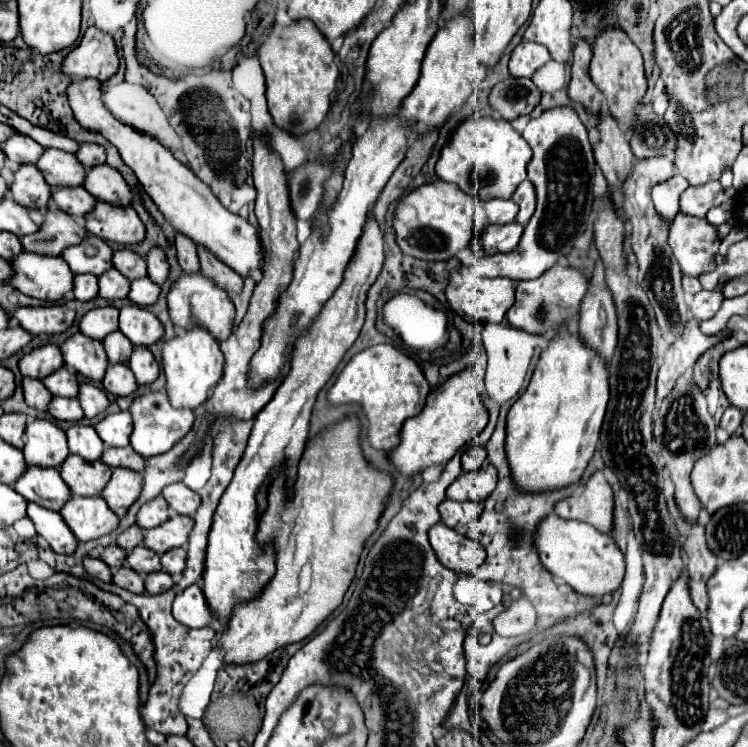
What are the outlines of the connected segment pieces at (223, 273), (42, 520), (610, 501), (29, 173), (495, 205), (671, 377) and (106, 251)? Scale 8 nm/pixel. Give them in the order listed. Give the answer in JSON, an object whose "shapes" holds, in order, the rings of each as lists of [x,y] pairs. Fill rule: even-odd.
{"shapes":[[[[198,246],[198,258],[200,258],[200,270],[212,278],[220,288],[224,288],[230,294],[236,294],[242,290],[242,282],[244,278],[238,276],[234,270],[230,270],[230,266],[222,264],[214,254],[210,254],[206,248]]],[[[28,504],[28,518],[34,522],[36,532],[50,544],[58,554],[72,554],[76,550],[76,536],[66,528],[62,516],[54,510],[46,510],[38,504]]],[[[602,470],[594,472],[580,496],[558,502],[554,512],[564,520],[582,520],[598,532],[610,534],[614,528],[614,494]]],[[[22,164],[14,172],[14,182],[10,184],[10,192],[14,200],[26,208],[46,210],[50,198],[50,186],[32,164]]],[[[498,198],[484,202],[484,210],[486,210],[490,224],[514,222],[518,214],[518,206],[512,200],[498,200]]],[[[694,320],[688,322],[686,332],[682,334],[682,338],[666,352],[662,368],[658,372],[658,384],[656,384],[656,402],[664,400],[670,390],[674,388],[676,380],[682,376],[682,372],[690,370],[694,366],[694,362],[708,350],[712,348],[718,340],[726,338],[730,332],[722,332],[720,336],[704,336],[700,332],[700,328],[696,326]]],[[[88,236],[80,244],[64,248],[62,258],[68,262],[74,274],[90,272],[94,276],[100,276],[112,268],[112,248],[98,236]]]]}

